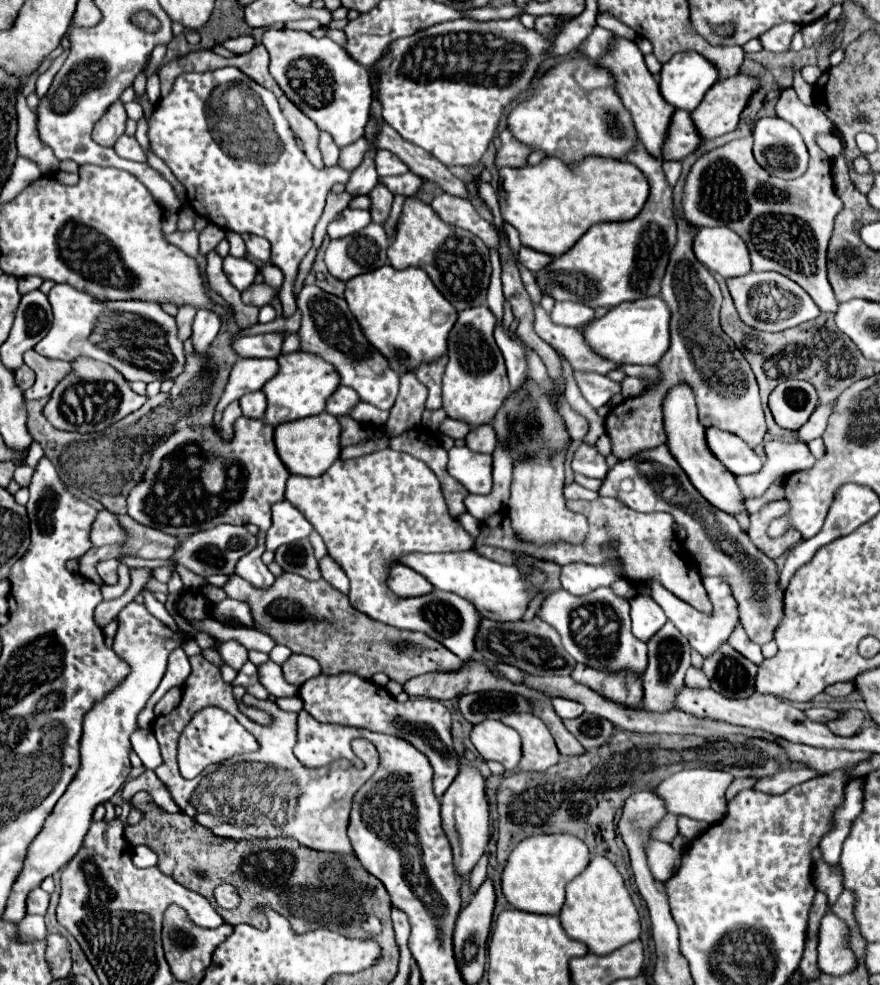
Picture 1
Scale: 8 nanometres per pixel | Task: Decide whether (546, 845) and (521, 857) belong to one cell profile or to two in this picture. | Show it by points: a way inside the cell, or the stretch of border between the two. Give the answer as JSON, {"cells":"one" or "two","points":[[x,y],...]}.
{"cells":"one","points":[[535,853]]}

